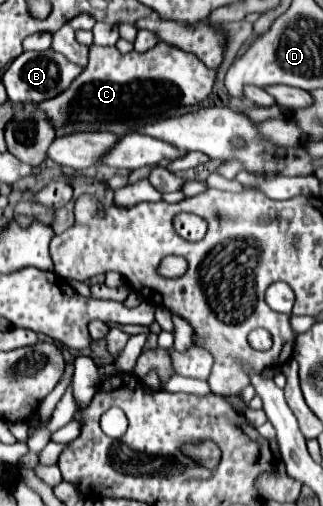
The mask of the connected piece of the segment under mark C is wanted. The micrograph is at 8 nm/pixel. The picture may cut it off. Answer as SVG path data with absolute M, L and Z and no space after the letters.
M162 41L146 53L130 51L126 55L122 55L116 47L90 45L88 65L80 77L76 77L64 93L44 101L38 107L46 111L54 127L68 121L118 121L130 125L130 115L132 123L146 123L166 115L170 109L202 103L212 91L214 77L216 69L208 69L192 53L164 45Z

